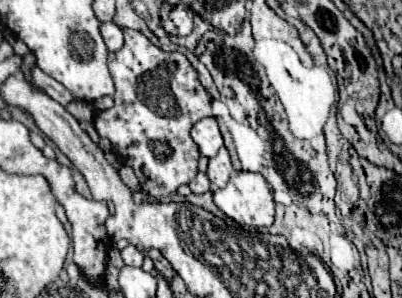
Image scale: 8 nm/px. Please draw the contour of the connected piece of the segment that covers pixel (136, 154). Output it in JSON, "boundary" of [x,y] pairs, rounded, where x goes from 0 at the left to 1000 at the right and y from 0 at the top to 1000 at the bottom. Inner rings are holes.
{"boundary":[[[311,97],[306,158],[271,178],[271,232],[286,272],[286,359],[241,379],[236,426],[251,460],[276,473],[311,554],[336,567],[371,654],[386,668],[415,661],[490,587],[500,513],[470,440],[495,399],[525,386],[525,326],[455,178],[400,171],[356,111],[331,97]],[[391,466],[415,473],[430,500],[415,540],[396,540],[376,507],[376,480]]]}

